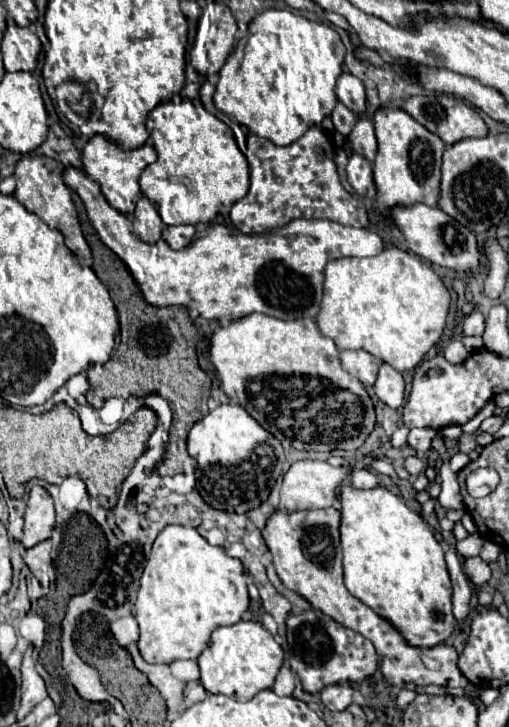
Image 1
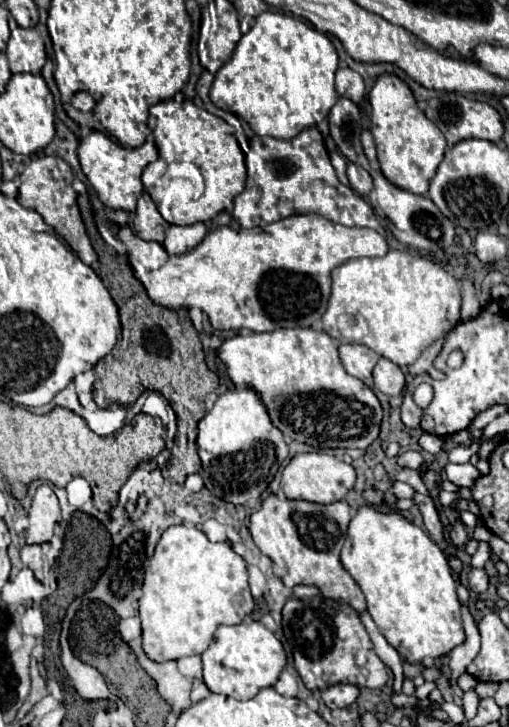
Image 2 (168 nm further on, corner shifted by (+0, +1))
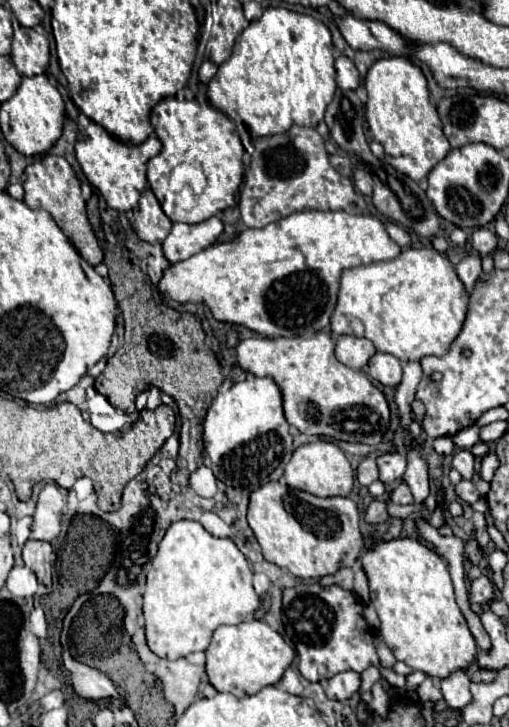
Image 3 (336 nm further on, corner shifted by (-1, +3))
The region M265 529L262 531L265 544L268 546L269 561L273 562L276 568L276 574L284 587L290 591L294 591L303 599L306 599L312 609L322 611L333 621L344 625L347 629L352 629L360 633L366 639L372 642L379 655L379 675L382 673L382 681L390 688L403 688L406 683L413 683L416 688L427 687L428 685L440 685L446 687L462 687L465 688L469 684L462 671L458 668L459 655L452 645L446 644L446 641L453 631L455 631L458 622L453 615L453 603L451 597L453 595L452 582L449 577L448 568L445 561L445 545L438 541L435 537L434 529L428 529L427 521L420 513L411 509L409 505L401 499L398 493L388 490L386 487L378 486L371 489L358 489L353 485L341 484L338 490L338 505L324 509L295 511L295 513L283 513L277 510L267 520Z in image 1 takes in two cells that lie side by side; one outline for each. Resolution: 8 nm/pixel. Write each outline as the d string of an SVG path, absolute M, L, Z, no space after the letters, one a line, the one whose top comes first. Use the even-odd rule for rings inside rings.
M341 484L337 506L341 516L339 536L343 551L344 584L348 592L390 621L410 645L434 647L446 641L458 625L453 615L452 582L445 561L445 545L435 537L434 529L428 529L424 523L426 517L413 511L398 493L379 484L371 489Z
M338 506L292 514L277 510L269 517L262 536L268 546L268 555L272 553L269 561L273 562L284 587L306 599L312 609L322 611L333 621L369 639L380 657L378 673L384 675L381 679L390 688L403 688L406 683L413 683L416 688L433 684L450 688L467 687L469 681L458 668L459 655L452 645L445 642L434 647L410 645L390 621L348 592L344 584L340 518Z

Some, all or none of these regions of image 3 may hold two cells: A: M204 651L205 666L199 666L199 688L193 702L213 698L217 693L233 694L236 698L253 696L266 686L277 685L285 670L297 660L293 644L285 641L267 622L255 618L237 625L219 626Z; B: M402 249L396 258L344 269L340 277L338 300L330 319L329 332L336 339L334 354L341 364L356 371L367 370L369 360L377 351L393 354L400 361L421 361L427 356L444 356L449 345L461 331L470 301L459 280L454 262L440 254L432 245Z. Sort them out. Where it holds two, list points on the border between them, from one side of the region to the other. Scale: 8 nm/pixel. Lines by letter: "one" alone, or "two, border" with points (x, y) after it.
A: two, border (206, 653), (206, 675), (208, 681), (216, 689), (229, 692)
B: two, border (335, 338), (342, 334), (353, 335), (357, 333), (365, 337), (378, 350)

